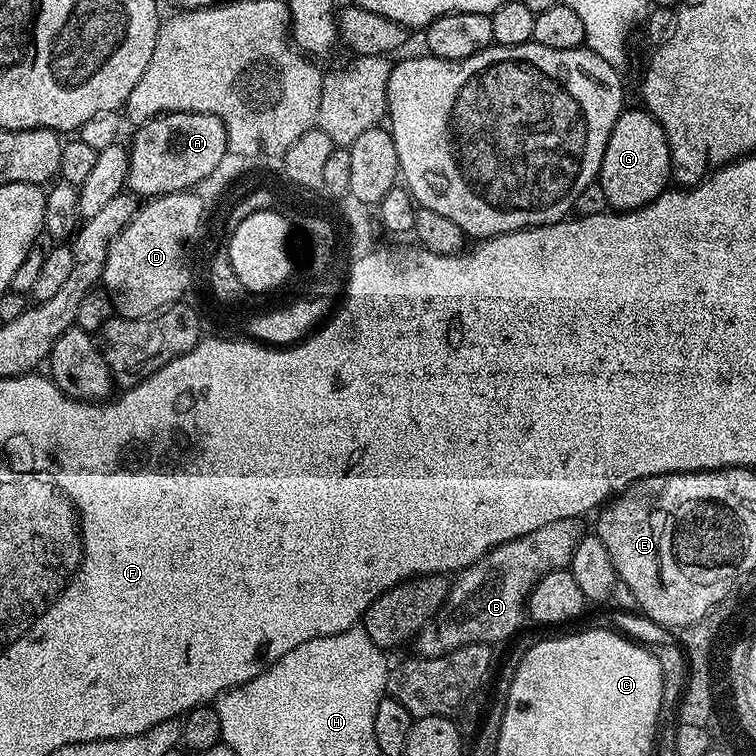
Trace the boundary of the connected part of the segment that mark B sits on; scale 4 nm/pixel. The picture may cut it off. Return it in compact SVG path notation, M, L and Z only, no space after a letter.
M559 520L550 526L542 526L542 530L534 530L522 538L514 538L510 542L495 544L478 562L455 573L448 589L448 597L444 599L444 607L440 609L433 623L429 624L414 641L421 657L441 656L447 652L458 650L471 644L487 644L496 646L499 640L511 641L521 631L526 620L526 605L532 588L548 572L564 570L571 565L574 546L578 546L582 535L581 521Z

